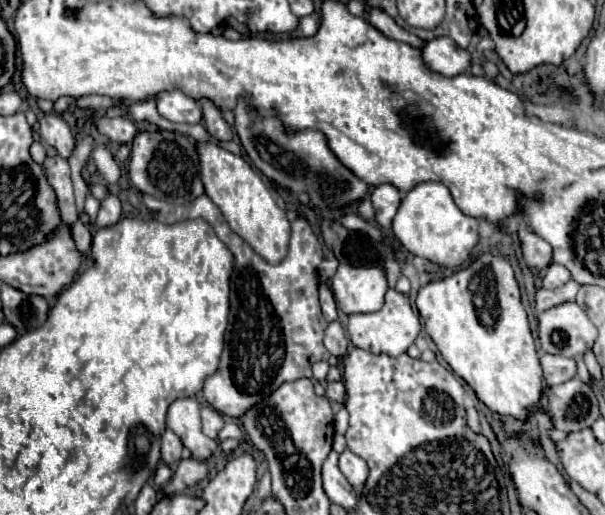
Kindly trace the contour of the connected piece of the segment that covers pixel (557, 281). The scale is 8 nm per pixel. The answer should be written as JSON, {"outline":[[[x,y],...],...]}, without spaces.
{"outline":[[[550,263],[548,271],[546,271],[546,277],[542,279],[542,287],[544,289],[556,289],[556,287],[562,287],[564,283],[568,283],[570,279],[572,279],[572,275],[564,265]]]}

